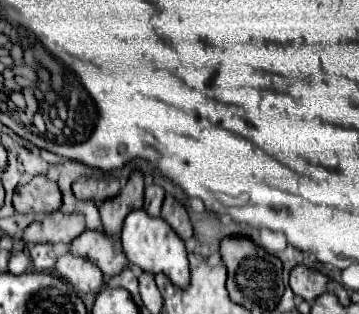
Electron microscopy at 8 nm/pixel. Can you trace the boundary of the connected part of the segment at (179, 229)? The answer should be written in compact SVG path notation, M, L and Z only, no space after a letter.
M166 196L164 206L162 206L162 218L170 224L170 228L172 228L182 240L190 240L190 238L192 238L190 218L188 218L184 206L182 206L174 196Z

